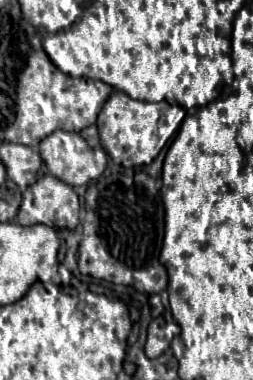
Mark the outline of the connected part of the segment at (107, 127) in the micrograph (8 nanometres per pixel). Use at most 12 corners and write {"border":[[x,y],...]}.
{"border":[[114,91],[98,115],[116,165],[148,165],[178,131],[180,105]]}

